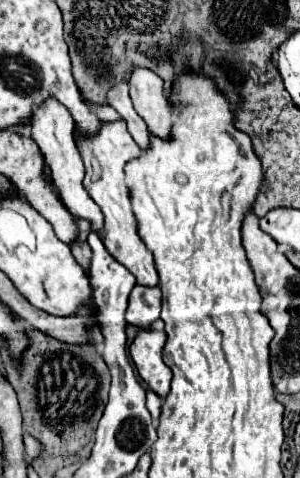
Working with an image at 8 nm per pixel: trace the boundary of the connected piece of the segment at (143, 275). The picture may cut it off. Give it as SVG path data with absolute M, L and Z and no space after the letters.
M126 121L116 123L104 123L104 131L96 135L96 139L78 139L78 149L82 153L84 165L86 165L86 177L84 187L88 195L94 199L94 203L104 213L104 245L108 253L128 267L128 271L136 277L138 285L144 287L156 287L158 285L158 273L154 267L152 253L146 249L144 241L138 235L136 217L130 205L130 189L124 179L124 165L130 159L136 159L140 155L140 147L134 143L132 135L126 129Z

